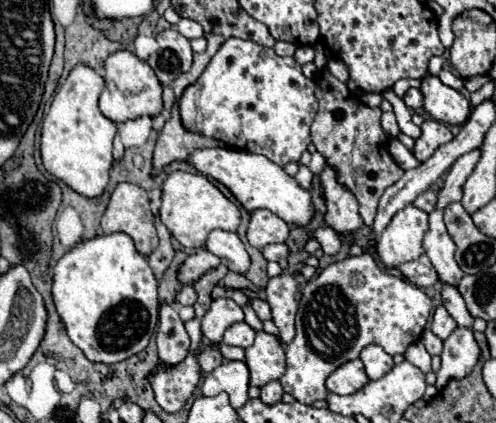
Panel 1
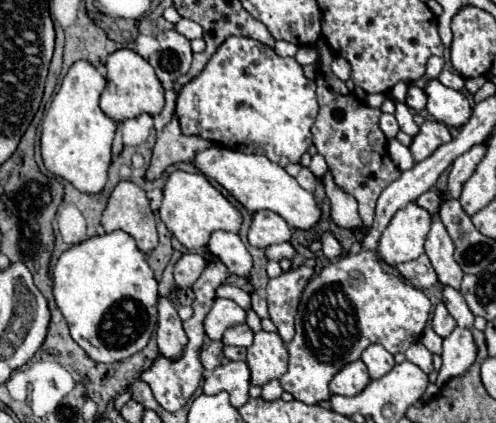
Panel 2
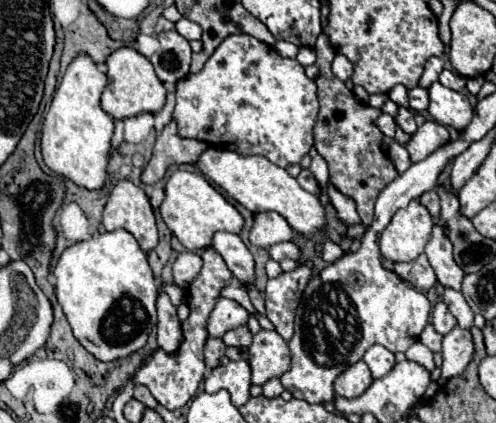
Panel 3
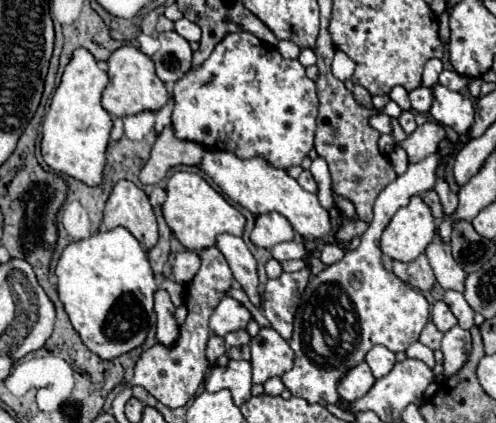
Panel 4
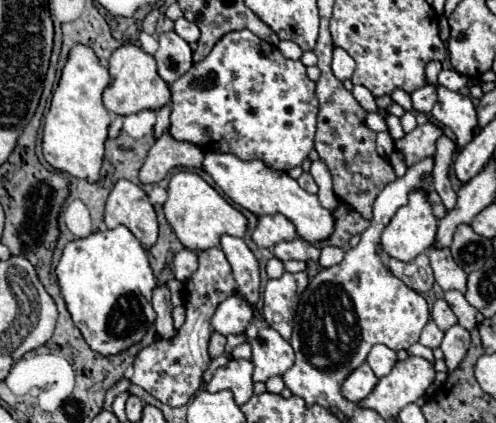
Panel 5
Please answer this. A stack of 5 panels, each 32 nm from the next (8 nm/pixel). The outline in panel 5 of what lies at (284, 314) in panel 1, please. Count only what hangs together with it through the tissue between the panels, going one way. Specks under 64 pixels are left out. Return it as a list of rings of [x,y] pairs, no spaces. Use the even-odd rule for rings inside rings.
[[[284,272],[282,278],[268,280],[264,290],[264,318],[282,338],[292,334],[292,318],[296,314],[302,292],[308,286],[308,274]]]

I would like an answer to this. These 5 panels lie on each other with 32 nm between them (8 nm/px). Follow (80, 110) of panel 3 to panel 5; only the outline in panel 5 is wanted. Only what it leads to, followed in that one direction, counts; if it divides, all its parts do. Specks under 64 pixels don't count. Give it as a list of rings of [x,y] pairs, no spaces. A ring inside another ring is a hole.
[[[76,44],[68,54],[60,82],[52,96],[50,110],[44,118],[42,152],[46,162],[56,170],[72,174],[76,178],[84,178],[88,182],[98,180],[104,158],[104,142],[108,138],[110,124],[110,112],[102,104],[102,92],[108,84],[110,84],[108,68],[96,58],[92,48]]]

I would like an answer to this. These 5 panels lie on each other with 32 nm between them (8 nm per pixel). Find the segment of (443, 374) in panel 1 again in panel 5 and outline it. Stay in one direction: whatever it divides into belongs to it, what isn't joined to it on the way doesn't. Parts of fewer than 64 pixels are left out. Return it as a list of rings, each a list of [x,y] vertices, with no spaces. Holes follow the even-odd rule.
[[[454,324],[450,330],[446,330],[440,348],[444,352],[448,372],[452,372],[462,362],[462,358],[470,348],[470,332],[460,324]]]

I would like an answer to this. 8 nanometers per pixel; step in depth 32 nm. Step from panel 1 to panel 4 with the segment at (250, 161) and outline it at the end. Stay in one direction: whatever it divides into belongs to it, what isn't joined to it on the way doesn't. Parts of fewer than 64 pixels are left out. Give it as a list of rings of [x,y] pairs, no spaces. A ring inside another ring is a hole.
[[[210,150],[210,152],[204,152],[200,168],[220,186],[220,190],[230,200],[234,200],[236,204],[240,204],[242,208],[250,210],[256,216],[268,214],[268,212],[282,214],[284,218],[288,218],[288,222],[304,240],[320,240],[332,230],[330,214],[320,206],[316,194],[310,194],[304,188],[300,188],[300,184],[294,178],[290,178],[286,170],[274,168],[264,158],[242,160],[232,152]]]

